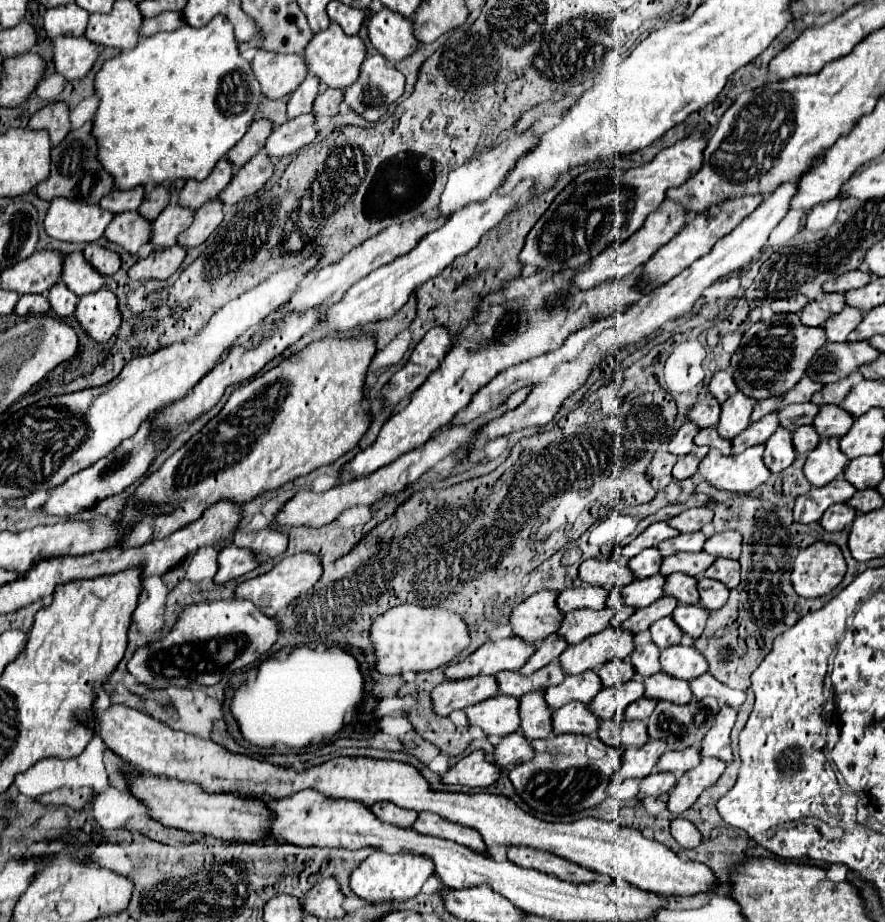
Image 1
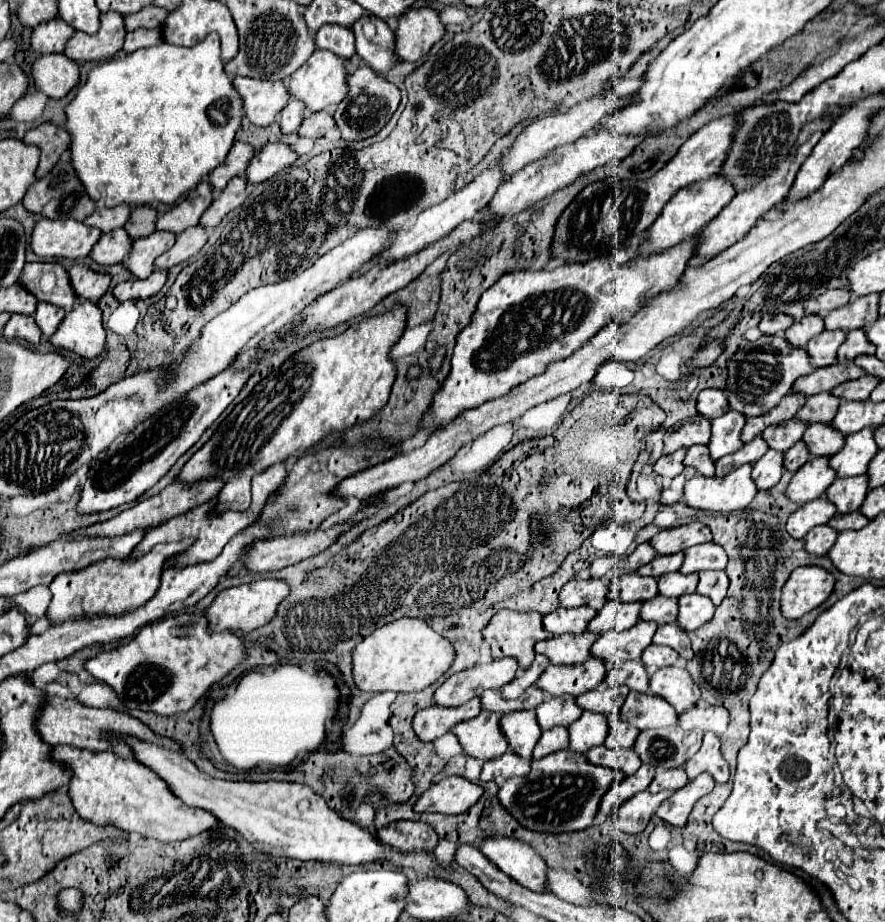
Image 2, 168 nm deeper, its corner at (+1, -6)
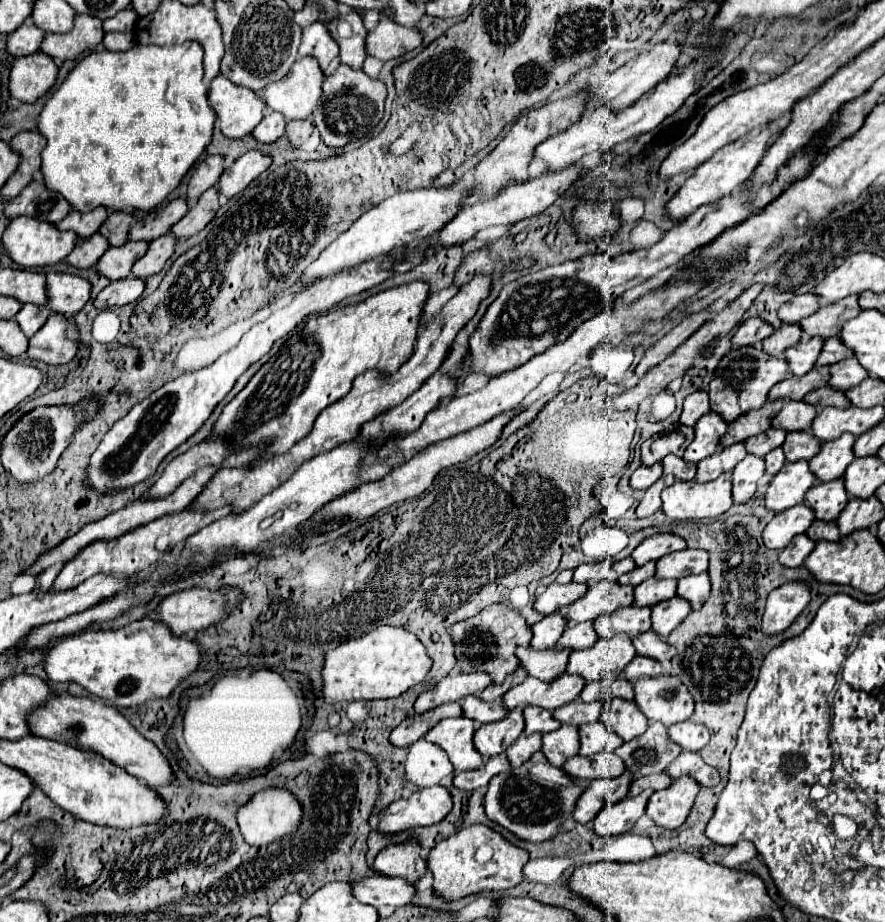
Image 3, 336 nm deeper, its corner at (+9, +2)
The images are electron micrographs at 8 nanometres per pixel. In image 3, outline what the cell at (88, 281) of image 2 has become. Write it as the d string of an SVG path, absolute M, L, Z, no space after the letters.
M46 274L46 294L52 312L66 318L76 316L90 298L90 282L72 274Z

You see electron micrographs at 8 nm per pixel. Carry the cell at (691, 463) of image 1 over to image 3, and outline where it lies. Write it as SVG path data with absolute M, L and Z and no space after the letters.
M660 478L654 486L650 486L650 490L644 492L644 498L642 498L642 502L638 504L638 508L636 508L636 518L648 518L648 516L652 516L656 510L660 510L660 506L662 506L662 502L660 502L660 492L662 492L666 486L670 486L670 484L674 484L674 478Z

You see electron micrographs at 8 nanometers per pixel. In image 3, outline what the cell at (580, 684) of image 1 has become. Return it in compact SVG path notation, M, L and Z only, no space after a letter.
M528 706L524 710L524 722L526 722L526 728L524 728L524 734L534 734L534 732L540 732L540 734L546 734L546 732L552 732L552 730L558 730L558 722L554 722L554 718L550 718L550 712L548 710L542 710L538 706Z

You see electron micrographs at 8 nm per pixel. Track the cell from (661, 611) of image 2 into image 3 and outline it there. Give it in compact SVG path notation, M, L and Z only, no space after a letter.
M626 606L626 610L618 610L608 616L610 620L610 634L608 630L600 628L598 638L612 638L616 634L626 634L630 638L636 638L638 634L650 630L650 608L638 610L636 606Z

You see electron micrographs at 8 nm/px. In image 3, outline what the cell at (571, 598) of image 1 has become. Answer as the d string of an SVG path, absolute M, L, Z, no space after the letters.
M562 612L542 618L538 624L532 626L530 646L534 650L548 650L548 648L552 648L558 642L558 638L562 636L564 628L566 628L566 622L562 622Z

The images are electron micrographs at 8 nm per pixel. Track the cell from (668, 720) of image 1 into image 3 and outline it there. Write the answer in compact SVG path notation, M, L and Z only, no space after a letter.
M660 722L650 724L642 736L634 738L634 742L624 742L614 750L614 754L622 758L626 772L630 772L632 778L664 772L680 752L682 750L670 742L666 728Z

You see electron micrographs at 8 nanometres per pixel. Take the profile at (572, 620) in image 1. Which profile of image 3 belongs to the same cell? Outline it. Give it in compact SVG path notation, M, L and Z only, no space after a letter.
M528 646L528 648L514 650L514 654L520 660L520 666L526 670L526 674L542 682L552 682L560 674L564 674L562 670L566 670L566 662L568 662L566 652L560 652L554 648L534 650Z

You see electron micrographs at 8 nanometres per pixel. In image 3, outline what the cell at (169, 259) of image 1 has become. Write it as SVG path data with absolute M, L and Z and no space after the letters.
M134 276L122 278L118 282L110 282L94 298L94 306L98 310L106 310L106 308L112 308L112 306L124 306L124 304L134 302L142 292L144 292L144 280L138 280Z

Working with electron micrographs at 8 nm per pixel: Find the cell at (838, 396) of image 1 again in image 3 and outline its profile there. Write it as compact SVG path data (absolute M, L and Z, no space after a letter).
M784 402L782 412L772 420L774 428L782 428L786 432L806 432L810 430L810 422L814 420L816 408L806 402Z

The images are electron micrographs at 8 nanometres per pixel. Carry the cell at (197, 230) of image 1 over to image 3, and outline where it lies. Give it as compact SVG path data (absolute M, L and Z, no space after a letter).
M166 234L166 236L158 238L158 240L150 242L148 252L142 258L136 260L136 264L132 268L132 274L136 278L142 278L142 280L148 278L148 276L158 274L164 268L166 260L174 254L176 244L178 244L178 240L172 234Z

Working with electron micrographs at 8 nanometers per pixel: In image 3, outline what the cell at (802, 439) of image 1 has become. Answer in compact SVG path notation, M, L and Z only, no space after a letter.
M776 448L770 454L766 454L764 456L764 462L766 462L766 474L770 474L770 476L778 474L780 468L784 466L784 462L786 462L784 460L784 454L782 454L782 448Z

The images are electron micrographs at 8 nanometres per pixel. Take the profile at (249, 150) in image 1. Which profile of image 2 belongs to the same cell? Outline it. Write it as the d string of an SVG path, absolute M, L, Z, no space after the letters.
M234 142L232 150L228 152L224 164L220 164L214 172L210 172L210 182L214 186L216 192L220 192L230 178L238 176L238 174L244 174L244 170L248 168L252 156L256 154L254 146L248 144L248 142Z

